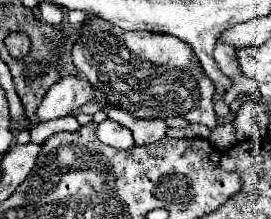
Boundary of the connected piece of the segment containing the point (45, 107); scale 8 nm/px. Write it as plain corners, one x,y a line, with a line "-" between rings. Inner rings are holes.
73,72
61,78
57,84
53,84
41,106
37,108
39,120
55,120
61,116
67,116
71,110
81,108
95,96
95,88
87,78
79,78
81,74

